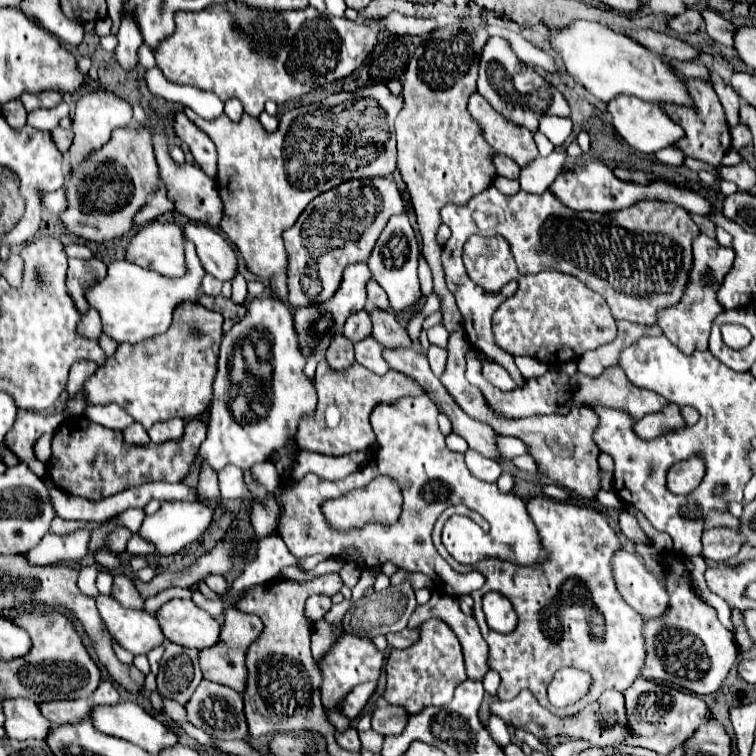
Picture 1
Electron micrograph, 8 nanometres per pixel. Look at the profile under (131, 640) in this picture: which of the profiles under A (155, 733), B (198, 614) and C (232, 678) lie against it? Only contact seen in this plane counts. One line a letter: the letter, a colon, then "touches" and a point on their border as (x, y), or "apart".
A: apart
B: touches (160, 626)
C: apart

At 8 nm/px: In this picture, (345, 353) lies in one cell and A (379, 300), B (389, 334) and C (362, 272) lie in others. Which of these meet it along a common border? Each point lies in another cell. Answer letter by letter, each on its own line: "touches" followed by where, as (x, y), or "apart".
A: apart
B: apart
C: touches (330, 340)

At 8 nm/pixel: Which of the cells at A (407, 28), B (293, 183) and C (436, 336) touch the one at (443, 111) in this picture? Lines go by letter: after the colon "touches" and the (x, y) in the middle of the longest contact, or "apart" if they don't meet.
A: touches (431, 32)
B: touches (395, 133)
C: touches (445, 328)

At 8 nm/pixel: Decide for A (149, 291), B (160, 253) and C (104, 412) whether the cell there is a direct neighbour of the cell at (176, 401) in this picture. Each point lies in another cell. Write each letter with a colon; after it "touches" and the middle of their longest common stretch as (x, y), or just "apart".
A: touches (163, 332)
B: apart
C: touches (117, 405)

